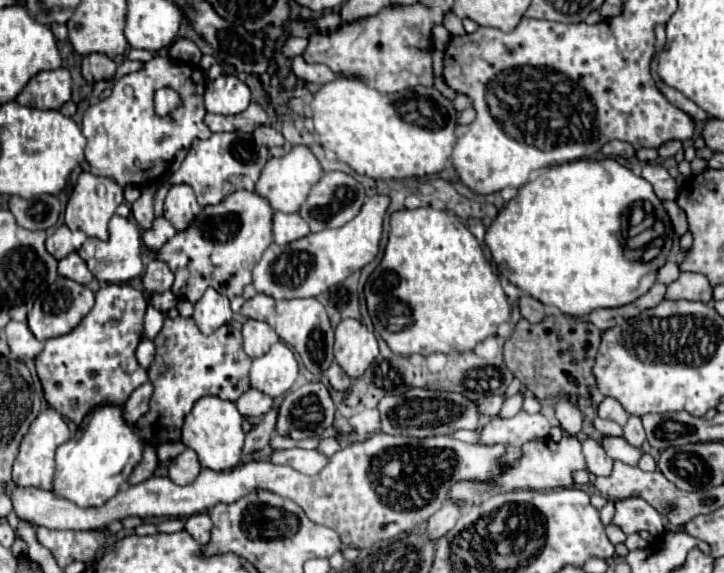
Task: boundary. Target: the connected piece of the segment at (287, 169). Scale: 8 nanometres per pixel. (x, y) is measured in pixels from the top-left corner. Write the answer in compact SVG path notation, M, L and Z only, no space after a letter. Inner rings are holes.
M292 147L284 157L272 157L268 159L268 163L264 165L260 179L256 183L256 193L260 197L264 197L272 209L276 211L284 211L284 213L296 213L302 203L306 201L306 195L310 191L310 187L314 183L318 183L322 175L322 167L318 163L318 159L312 155L312 151L308 147Z

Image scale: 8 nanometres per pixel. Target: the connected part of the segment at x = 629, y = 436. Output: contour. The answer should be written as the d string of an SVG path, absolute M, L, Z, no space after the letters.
M630 415L628 423L624 425L624 439L626 439L632 447L642 447L642 443L646 441L646 435L644 435L644 427L642 427L642 423L640 423L640 417Z

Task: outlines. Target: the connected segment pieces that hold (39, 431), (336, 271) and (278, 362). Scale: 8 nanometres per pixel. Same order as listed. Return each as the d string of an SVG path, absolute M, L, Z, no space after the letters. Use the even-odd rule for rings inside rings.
M54 409L42 411L38 415L38 419L34 419L34 423L30 425L30 431L22 439L20 453L14 461L14 471L12 471L14 483L18 487L38 487L38 489L50 491L54 485L54 473L56 473L54 453L56 453L58 445L62 445L68 439L70 439L70 431L68 431L66 423L62 421L62 415L56 413Z
M374 195L362 205L360 213L350 223L338 229L324 229L318 233L310 233L288 245L272 243L264 251L260 263L254 267L252 275L254 275L256 291L272 299L318 297L320 293L328 291L328 287L334 287L354 271L360 271L378 253L382 219L388 203L390 203L388 197Z
M274 343L270 351L252 361L250 385L270 397L282 397L298 379L298 363L294 353L282 343Z

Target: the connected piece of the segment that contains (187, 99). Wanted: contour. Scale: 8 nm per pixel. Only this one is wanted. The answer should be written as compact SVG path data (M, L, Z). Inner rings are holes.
M154 55L142 71L128 73L118 79L108 99L92 105L82 121L82 133L88 139L84 149L90 173L112 179L120 187L148 185L168 173L170 163L180 147L190 147L198 137L208 139L212 133L202 123L206 109L202 107L202 91L206 75L196 65L176 65L166 57ZM160 87L170 87L180 95L180 105L166 117L154 111L154 93Z

